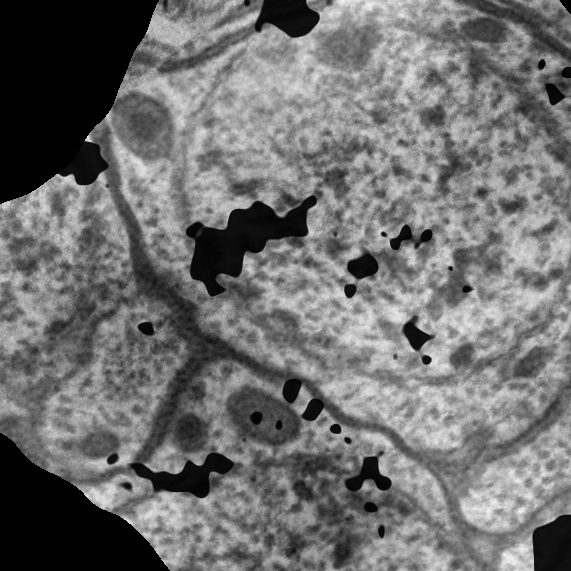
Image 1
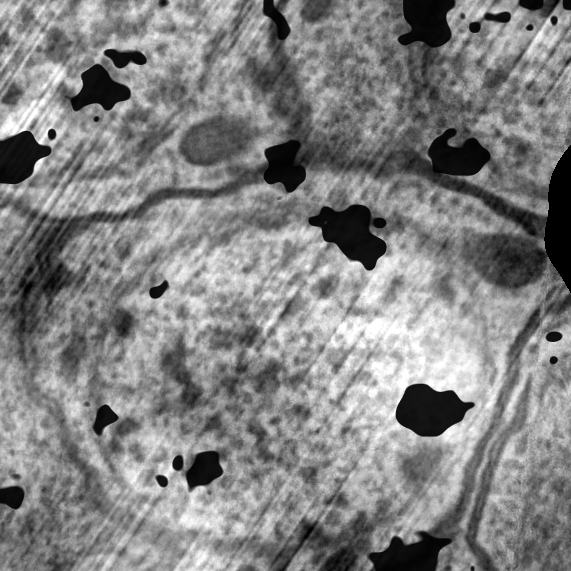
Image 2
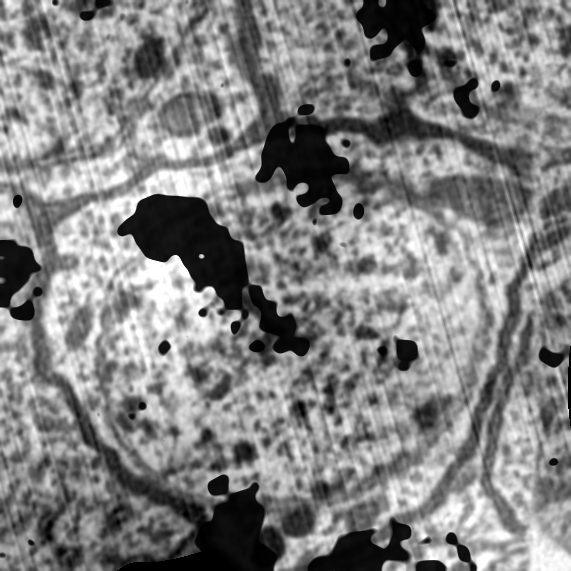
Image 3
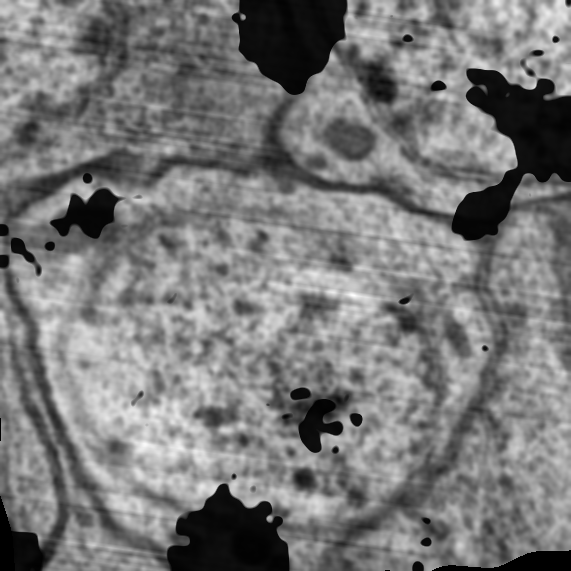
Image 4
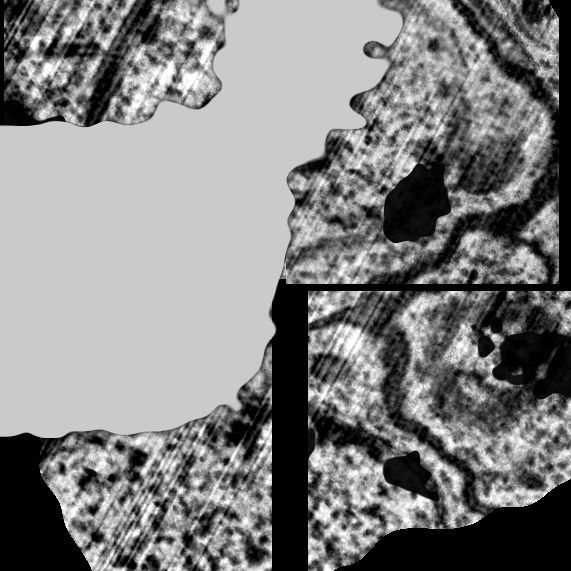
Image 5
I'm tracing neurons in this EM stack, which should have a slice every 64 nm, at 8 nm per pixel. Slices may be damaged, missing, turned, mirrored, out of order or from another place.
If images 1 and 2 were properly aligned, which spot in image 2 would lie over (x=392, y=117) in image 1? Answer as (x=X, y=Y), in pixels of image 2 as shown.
(x=339, y=441)

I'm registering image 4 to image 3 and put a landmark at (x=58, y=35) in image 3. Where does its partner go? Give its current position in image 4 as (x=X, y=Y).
(x=473, y=54)

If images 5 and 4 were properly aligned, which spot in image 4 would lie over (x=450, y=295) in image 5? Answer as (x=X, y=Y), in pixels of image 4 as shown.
(x=211, y=153)

